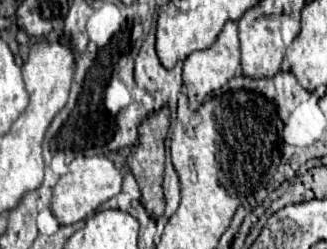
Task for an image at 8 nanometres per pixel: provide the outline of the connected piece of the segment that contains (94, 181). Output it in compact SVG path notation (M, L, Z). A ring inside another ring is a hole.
M103 155L77 157L69 163L69 171L55 185L53 199L51 199L51 211L61 225L73 225L77 221L91 217L105 201L109 201L121 191L121 185L123 185L123 177L113 165L113 161L109 161L107 157Z

